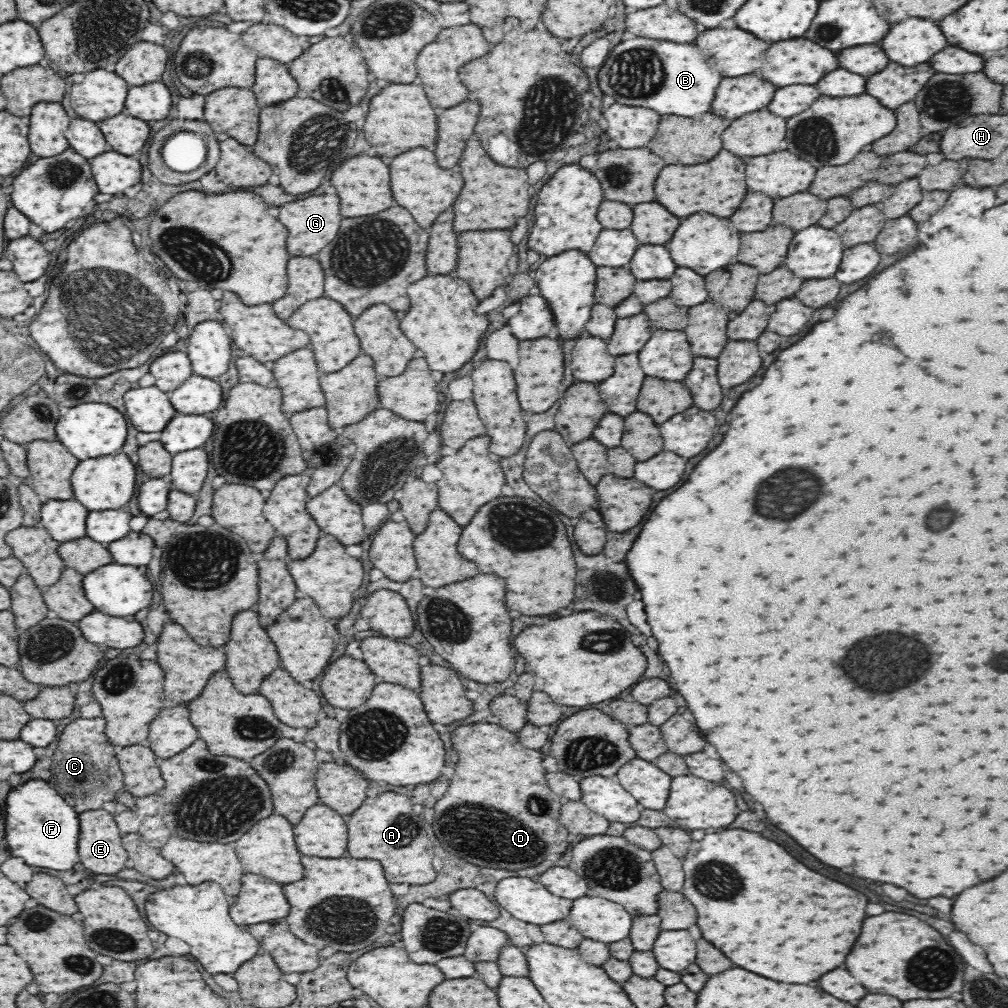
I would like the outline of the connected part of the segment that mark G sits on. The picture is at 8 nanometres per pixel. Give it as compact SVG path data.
M322 194L322 196L310 196L304 200L296 200L290 204L284 204L280 208L280 222L288 228L288 252L292 256L312 256L318 254L326 244L330 244L340 226L340 206L338 206L338 196Z

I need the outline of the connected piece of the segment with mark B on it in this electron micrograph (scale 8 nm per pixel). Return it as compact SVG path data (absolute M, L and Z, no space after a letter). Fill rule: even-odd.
M646 38L620 42L598 72L600 88L616 102L626 106L644 106L658 114L678 114L688 118L710 110L720 80L722 74L718 68L710 64L696 46ZM656 68L662 68L660 84L656 84Z

